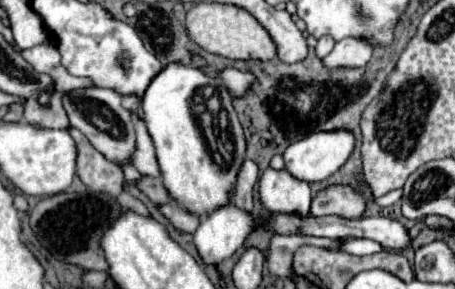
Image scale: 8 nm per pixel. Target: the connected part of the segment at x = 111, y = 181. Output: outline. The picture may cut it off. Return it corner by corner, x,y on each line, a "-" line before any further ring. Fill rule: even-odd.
70,128
72,138
78,144
78,164
76,172
80,180
92,190
92,192
106,192
112,196
118,196
124,192
124,172
120,166
114,166
112,162
106,162
94,146
90,146
88,138
80,132

